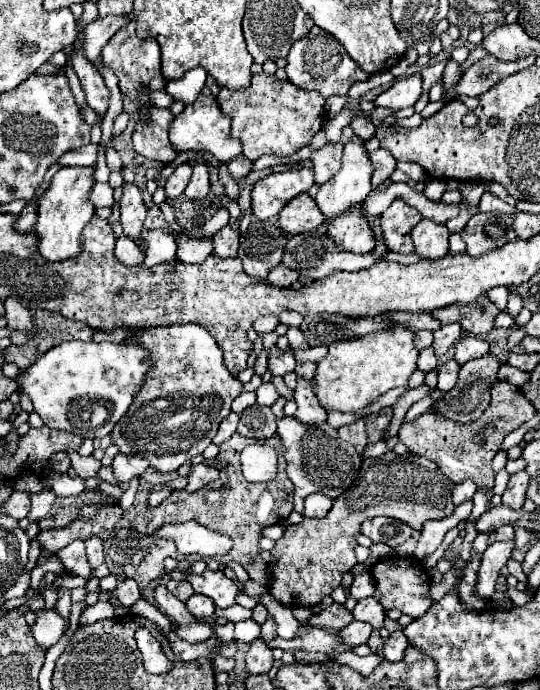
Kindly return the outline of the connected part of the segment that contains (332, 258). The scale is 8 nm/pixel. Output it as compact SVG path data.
M320 226L318 230L314 232L308 232L308 234L296 234L296 236L290 236L288 242L286 242L286 248L284 248L284 256L282 256L282 264L290 270L296 270L298 274L304 274L312 280L320 280L320 278L326 278L334 272L342 272L342 270L348 270L348 272L358 272L358 270L364 270L372 264L376 264L380 260L380 256L386 252L388 248L384 244L376 246L374 252L368 252L364 256L360 254L352 254L352 252L340 252L340 248L336 248L336 244L332 244L332 240L328 240L328 234L326 234L326 228Z

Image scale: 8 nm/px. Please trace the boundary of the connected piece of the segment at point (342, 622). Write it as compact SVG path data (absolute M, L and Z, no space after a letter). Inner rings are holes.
M330 604L328 608L324 608L320 614L314 614L310 624L312 626L320 626L320 628L332 628L332 630L342 630L346 628L350 622L354 620L352 612L344 606L344 604Z

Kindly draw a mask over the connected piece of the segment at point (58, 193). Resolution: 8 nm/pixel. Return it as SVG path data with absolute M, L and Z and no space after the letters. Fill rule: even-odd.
M64 168L52 178L50 188L38 202L38 220L34 234L38 236L36 252L48 262L62 262L80 256L82 252L82 230L94 216L94 206L88 200L88 192L94 184L92 168Z

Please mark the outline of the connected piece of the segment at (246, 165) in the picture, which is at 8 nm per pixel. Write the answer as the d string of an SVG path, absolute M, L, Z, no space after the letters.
M236 156L236 160L232 158L232 160L226 162L224 166L228 168L230 175L237 181L249 174L250 168L252 168L252 162L250 162L250 160L244 160L242 156Z

